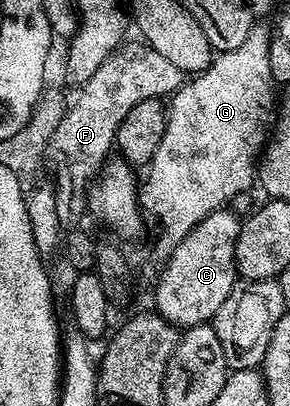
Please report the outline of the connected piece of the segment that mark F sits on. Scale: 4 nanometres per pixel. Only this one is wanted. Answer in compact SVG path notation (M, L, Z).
M151 49L124 50L117 50L105 63L98 65L98 73L94 73L94 77L90 77L90 81L86 81L77 90L80 92L76 97L74 95L65 116L53 133L50 157L52 155L56 162L54 186L61 228L75 228L79 224L76 222L86 215L86 192L90 180L109 158L108 150L113 150L118 125L122 125L126 113L130 113L138 101L171 96L186 82L186 72L178 69L178 65L166 61L162 53L154 53Z

